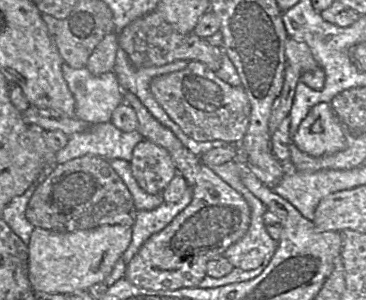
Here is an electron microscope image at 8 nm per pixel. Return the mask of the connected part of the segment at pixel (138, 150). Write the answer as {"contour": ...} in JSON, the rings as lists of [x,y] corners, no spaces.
{"contour":[[[147,139],[134,147],[129,162],[139,186],[153,195],[161,194],[178,173],[169,152]]]}

